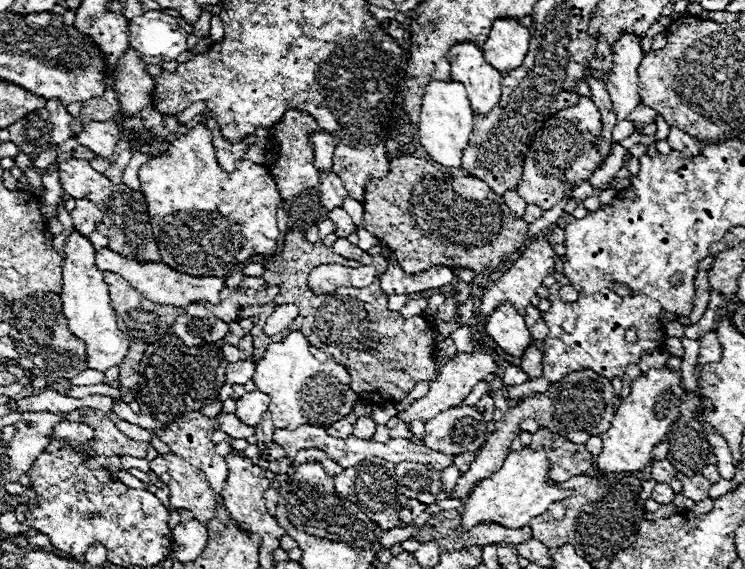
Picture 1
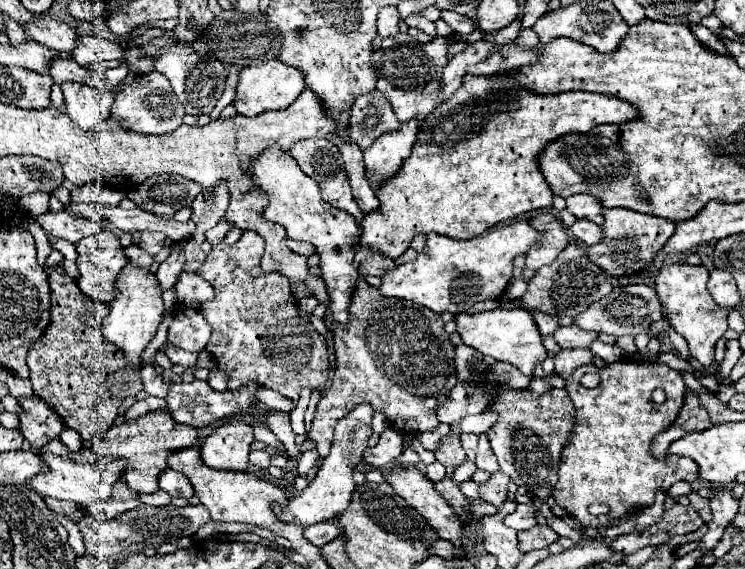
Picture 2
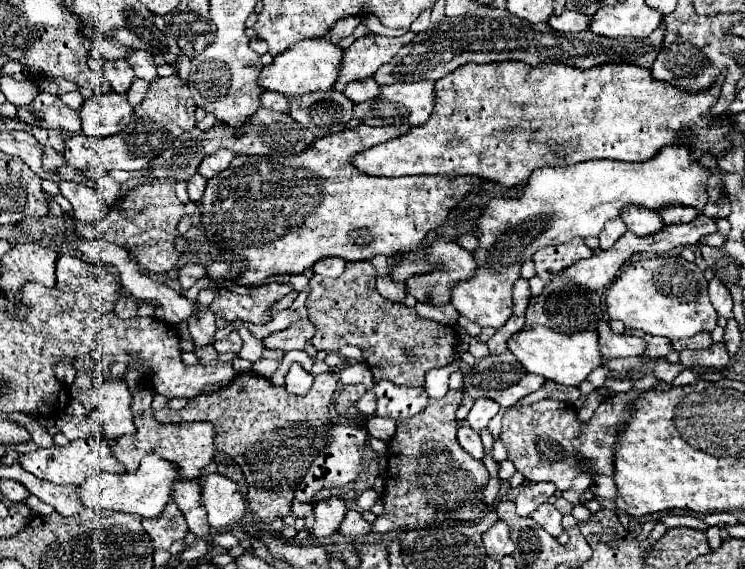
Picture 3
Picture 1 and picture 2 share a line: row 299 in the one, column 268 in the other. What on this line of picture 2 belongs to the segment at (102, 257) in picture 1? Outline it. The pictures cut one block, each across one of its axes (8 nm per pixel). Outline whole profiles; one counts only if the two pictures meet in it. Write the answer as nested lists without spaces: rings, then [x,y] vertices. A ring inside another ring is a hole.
[[[272,144],[252,160],[250,174],[252,182],[266,194],[268,200],[268,206],[262,212],[264,218],[282,224],[290,238],[306,240],[316,246],[320,256],[322,280],[326,282],[332,298],[334,318],[338,322],[346,322],[350,296],[358,280],[358,262],[354,262],[354,246],[360,240],[360,228],[354,216],[322,200],[318,184],[310,176],[306,176],[296,164],[296,160],[290,156],[290,152],[284,152],[282,148],[278,148],[278,144]]]

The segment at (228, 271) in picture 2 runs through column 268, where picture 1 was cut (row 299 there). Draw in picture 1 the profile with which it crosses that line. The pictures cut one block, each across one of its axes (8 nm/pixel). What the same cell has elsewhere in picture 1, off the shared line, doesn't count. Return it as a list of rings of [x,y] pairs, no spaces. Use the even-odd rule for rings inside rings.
[[[294,230],[290,234],[286,234],[284,238],[284,246],[280,252],[272,254],[272,256],[266,256],[262,258],[260,262],[266,272],[264,272],[264,280],[268,286],[278,286],[280,288],[280,294],[264,304],[264,306],[250,306],[250,308],[242,308],[240,310],[240,318],[250,318],[254,328],[252,328],[252,338],[254,338],[254,348],[260,348],[264,350],[266,344],[270,342],[278,342],[282,340],[284,336],[278,334],[278,336],[266,336],[264,334],[264,324],[268,320],[268,316],[274,312],[276,306],[280,304],[296,304],[298,306],[298,318],[288,326],[288,332],[290,330],[300,330],[308,336],[310,344],[328,352],[334,360],[338,360],[340,364],[346,364],[348,366],[348,372],[352,376],[352,382],[350,382],[350,388],[364,400],[364,402],[370,402],[370,404],[384,404],[384,402],[400,402],[404,400],[410,390],[414,388],[416,382],[420,380],[432,380],[436,378],[438,374],[438,364],[434,360],[434,352],[436,352],[436,340],[434,340],[434,326],[430,320],[424,320],[422,316],[412,316],[412,318],[402,318],[400,312],[394,312],[394,310],[388,310],[388,296],[384,294],[384,290],[380,288],[380,282],[376,280],[374,284],[370,284],[368,288],[336,288],[332,294],[314,294],[312,288],[308,286],[308,274],[316,268],[316,266],[322,266],[322,264],[344,264],[344,266],[362,266],[362,264],[372,264],[376,266],[376,272],[378,274],[384,274],[388,262],[386,258],[382,256],[368,256],[364,252],[364,256],[360,260],[348,260],[348,258],[342,258],[338,254],[332,252],[332,248],[324,246],[320,240],[318,242],[308,242],[304,238],[304,230]]]

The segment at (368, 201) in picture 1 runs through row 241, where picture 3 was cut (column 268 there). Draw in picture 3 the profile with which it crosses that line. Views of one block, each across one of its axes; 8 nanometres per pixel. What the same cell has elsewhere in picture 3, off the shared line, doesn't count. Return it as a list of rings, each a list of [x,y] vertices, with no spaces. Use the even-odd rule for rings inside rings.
[[[240,372],[218,392],[200,394],[182,410],[162,408],[152,412],[158,422],[212,422],[218,430],[216,448],[224,450],[244,472],[248,482],[248,506],[256,522],[268,526],[276,518],[290,514],[294,492],[308,472],[310,464],[326,448],[326,436],[332,422],[332,402],[338,380],[334,374],[316,376],[306,396],[286,392],[284,386],[272,386],[268,378],[256,372]]]

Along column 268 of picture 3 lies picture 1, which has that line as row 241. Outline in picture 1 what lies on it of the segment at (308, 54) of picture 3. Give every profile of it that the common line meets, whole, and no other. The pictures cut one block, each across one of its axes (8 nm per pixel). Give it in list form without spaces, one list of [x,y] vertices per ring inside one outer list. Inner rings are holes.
[[[72,230],[64,242],[62,278],[64,278],[64,288],[60,292],[62,312],[68,320],[70,332],[86,342],[88,368],[106,372],[112,366],[120,366],[128,352],[128,340],[116,326],[116,312],[110,306],[108,284],[102,278],[102,270],[96,266],[94,246],[78,230]]]

